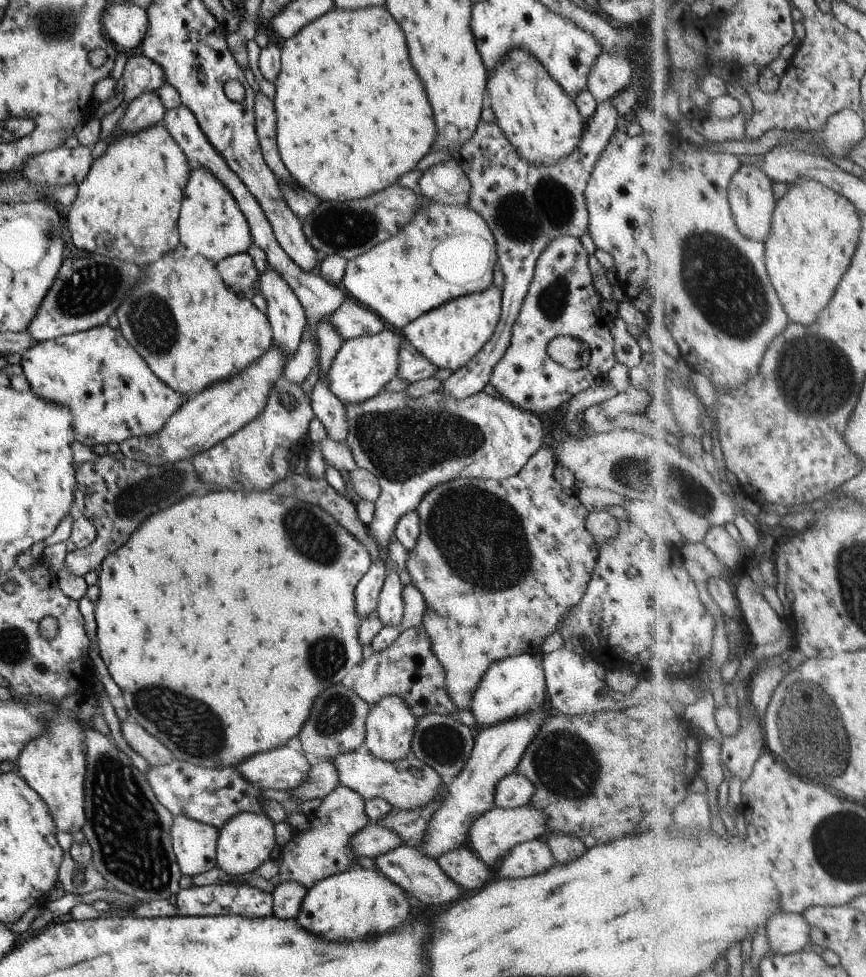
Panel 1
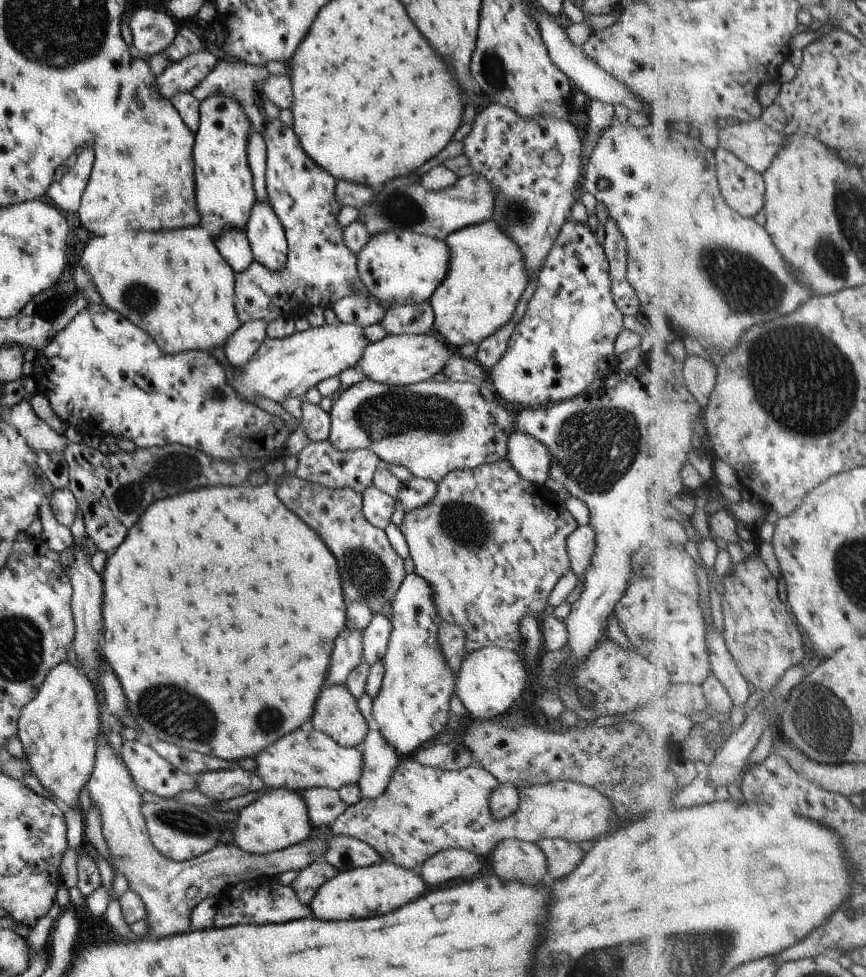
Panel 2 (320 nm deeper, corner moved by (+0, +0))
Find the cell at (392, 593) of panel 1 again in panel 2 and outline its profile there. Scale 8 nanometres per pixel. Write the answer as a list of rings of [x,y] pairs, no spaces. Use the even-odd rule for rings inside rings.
[[[377,613],[361,631],[362,660],[369,667],[382,660],[391,629],[391,623]]]

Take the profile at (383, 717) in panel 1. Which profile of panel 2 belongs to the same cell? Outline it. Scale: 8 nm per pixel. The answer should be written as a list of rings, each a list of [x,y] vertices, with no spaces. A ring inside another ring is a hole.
[[[407,573],[402,580],[402,583],[399,585],[395,596],[393,597],[391,606],[391,626],[392,629],[390,630],[388,641],[386,644],[386,651],[382,658],[382,665],[384,668],[384,675],[381,681],[381,686],[377,696],[372,700],[372,723],[375,723],[375,726],[380,730],[380,733],[383,735],[383,738],[396,750],[396,753],[401,758],[402,755],[400,754],[409,754],[409,752],[413,752],[413,750],[417,750],[419,747],[423,747],[427,745],[428,742],[433,740],[435,737],[438,736],[438,733],[441,730],[445,729],[445,725],[447,722],[447,715],[450,711],[449,701],[451,695],[454,692],[454,682],[456,676],[454,672],[449,668],[449,665],[445,662],[443,653],[441,652],[438,640],[437,640],[437,631],[438,626],[443,622],[441,617],[437,614],[436,608],[434,607],[433,602],[433,593],[429,583],[424,579],[421,578],[418,574]]]

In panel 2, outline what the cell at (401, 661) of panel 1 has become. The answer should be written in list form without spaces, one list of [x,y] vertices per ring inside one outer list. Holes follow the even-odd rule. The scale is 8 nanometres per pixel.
[[[442,622],[438,626],[436,637],[445,662],[456,676],[460,662],[466,655],[464,630],[456,624]]]

